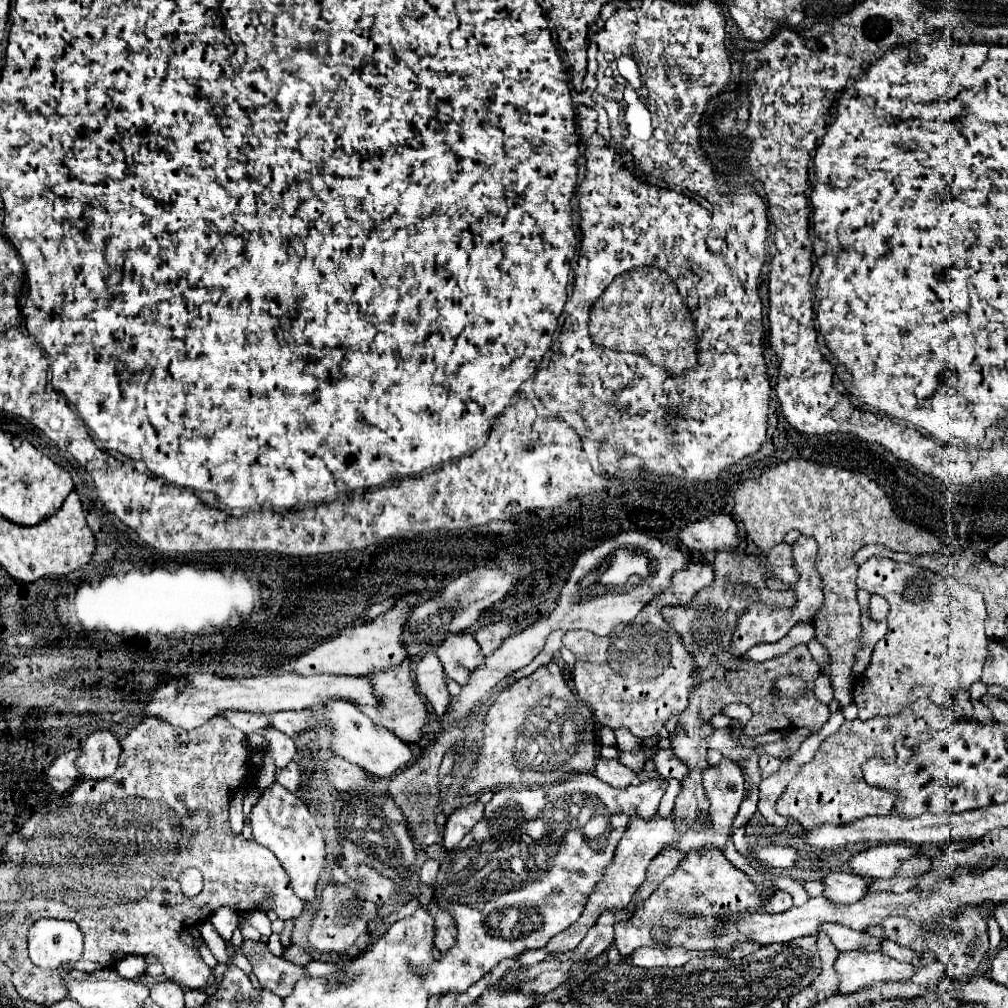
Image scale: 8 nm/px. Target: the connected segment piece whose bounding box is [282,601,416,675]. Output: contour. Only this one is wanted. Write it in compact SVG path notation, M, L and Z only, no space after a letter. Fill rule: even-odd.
M398 601L392 609L378 615L372 621L366 621L354 627L354 633L340 635L336 639L328 639L322 645L310 649L308 653L300 655L296 661L282 665L286 673L300 673L300 675L316 675L316 673L344 673L344 675L366 675L378 669L386 669L392 665L400 665L408 653L404 645L404 625L412 615L414 603Z

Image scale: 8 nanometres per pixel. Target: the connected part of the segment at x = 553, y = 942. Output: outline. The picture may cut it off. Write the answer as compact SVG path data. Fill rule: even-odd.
M658 815L650 821L642 821L640 817L632 817L632 823L630 827L626 829L624 837L620 839L618 843L618 849L616 849L616 855L614 855L614 861L612 865L606 869L604 873L604 879L602 883L598 883L598 887L594 889L594 893L590 895L580 919L576 923L572 923L566 931L554 935L546 947L542 949L532 949L532 951L524 951L516 961L520 965L534 965L534 963L542 963L542 961L548 961L552 959L554 955L562 955L562 953L568 953L572 949L576 949L576 945L584 939L586 931L596 923L598 915L604 911L604 909L622 909L630 903L634 891L646 881L646 869L650 865L650 861L662 851L662 847L672 841L672 837L676 835L676 829L674 829L674 823L672 823L672 817L670 819L660 819Z

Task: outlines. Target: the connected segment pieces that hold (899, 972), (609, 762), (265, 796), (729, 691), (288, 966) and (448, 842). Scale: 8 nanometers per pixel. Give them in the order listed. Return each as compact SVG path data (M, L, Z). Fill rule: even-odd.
M844 951L834 963L840 975L838 993L854 993L860 987L876 985L882 981L906 981L916 971L910 963L898 963L884 953Z
M598 757L596 767L594 767L594 775L612 787L628 787L628 785L640 783L640 777L632 769L620 765L616 759Z
M274 781L260 793L256 805L252 807L252 833L256 843L268 847L278 857L290 877L294 893L302 901L314 901L316 883L326 867L326 845L322 831L310 815L306 803Z
M780 543L776 547L772 547L766 555L766 565L762 565L760 555L746 555L746 553L732 553L732 551L720 551L716 553L714 559L714 573L716 573L716 581L702 589L686 607L688 609L676 609L676 607L668 607L664 609L664 617L668 619L668 623L680 633L684 647L694 655L696 665L700 665L704 669L702 677L706 681L702 681L690 695L690 705L682 715L674 715L668 721L668 731L670 731L670 745L672 751L676 755L680 755L680 759L690 759L686 755L690 755L690 741L694 743L706 743L708 735L712 733L708 719L712 715L716 715L720 711L722 705L726 703L746 703L752 709L752 719L746 723L744 733L748 737L756 737L756 735L764 735L768 731L792 731L792 729L800 729L800 727L808 727L812 731L820 731L820 727L828 721L830 717L830 709L828 705L820 703L814 693L812 693L812 683L818 677L818 663L812 659L812 655L808 653L806 645L796 645L792 647L786 655L776 657L772 661L764 661L764 663L748 663L742 659L732 659L728 653L728 643L736 625L738 615L746 609L746 601L740 599L732 585L740 583L740 581L748 581L752 587L756 587L760 591L760 597L764 603L774 603L774 605L794 605L794 595L792 593L778 593L778 591L770 591L764 583L764 573L770 573L778 579L798 579L798 573L792 571L792 549L786 543ZM784 673L794 673L800 675L806 683L808 683L808 695L800 697L796 701L792 699L776 699L774 695L770 697L770 687L776 681L776 677L784 675Z
M244 939L242 953L252 965L252 973L260 981L260 985L278 997L286 997L292 993L296 981L306 975L306 971L294 963L284 961L282 957L274 957L266 943L262 947L260 941Z
M472 801L466 807L456 809L446 823L446 831L444 831L444 847L448 851L452 851L456 847L456 843L480 821L482 817L482 809L484 805L480 801Z

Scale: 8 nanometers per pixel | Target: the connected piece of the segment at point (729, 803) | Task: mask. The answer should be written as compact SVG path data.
M724 757L716 767L706 767L706 771L702 773L702 781L704 781L704 789L706 789L706 797L710 801L710 817L712 817L712 829L710 831L702 831L700 835L696 837L682 837L678 841L678 849L682 851L698 851L698 849L724 849L724 843L726 843L726 835L732 833L732 819L736 817L738 813L738 807L740 807L740 801L744 797L744 777L742 777L742 771L740 767L730 759L730 757Z

